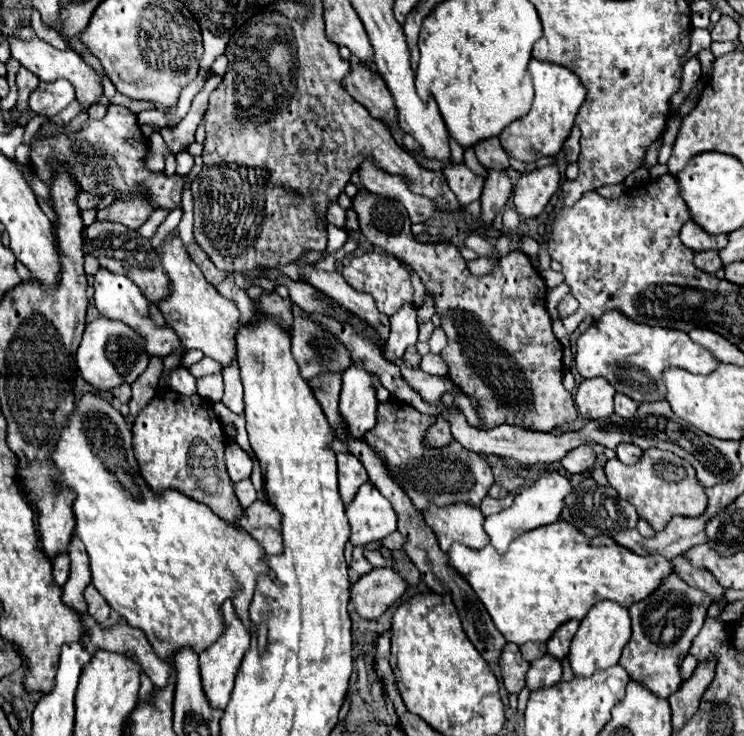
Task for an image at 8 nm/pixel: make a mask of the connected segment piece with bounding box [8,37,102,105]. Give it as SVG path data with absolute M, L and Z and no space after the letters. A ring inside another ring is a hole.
M12 37L10 39L10 53L12 57L26 69L30 69L36 77L40 77L40 81L56 81L56 79L68 79L74 89L76 89L76 99L82 101L82 103L88 103L92 105L100 95L102 95L102 85L100 85L100 79L96 75L96 71L72 49L68 51L60 51L56 47L52 47L50 43L34 37L34 39L18 39L18 37Z

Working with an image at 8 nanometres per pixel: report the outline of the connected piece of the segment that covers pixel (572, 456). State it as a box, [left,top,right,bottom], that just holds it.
[560,443,596,473]

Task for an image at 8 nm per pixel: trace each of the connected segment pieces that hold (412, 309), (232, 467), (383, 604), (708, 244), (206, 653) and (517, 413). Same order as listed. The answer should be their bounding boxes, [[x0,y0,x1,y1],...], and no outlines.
[[388,301,418,361],[224,443,252,483],[350,567,406,619],[680,219,728,251],[200,601,250,709],[352,195,578,433]]

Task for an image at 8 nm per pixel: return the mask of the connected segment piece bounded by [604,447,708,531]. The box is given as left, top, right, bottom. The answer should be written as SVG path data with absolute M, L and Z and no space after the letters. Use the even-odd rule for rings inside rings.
M648 449L642 453L638 463L624 465L618 459L610 459L604 467L608 483L618 491L618 497L632 503L640 515L640 519L646 519L656 531L662 531L672 517L700 517L708 505L706 493L696 481L694 467L674 455L672 451L662 449Z

